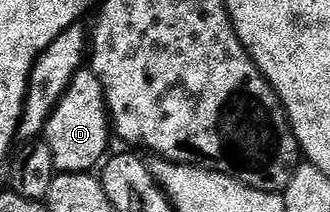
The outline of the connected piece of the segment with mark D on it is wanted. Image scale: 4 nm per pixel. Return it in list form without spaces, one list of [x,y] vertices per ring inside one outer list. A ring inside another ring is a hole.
[[[81,69],[74,73],[74,81],[70,81],[62,101],[50,113],[44,126],[42,138],[50,145],[50,153],[54,153],[57,172],[78,175],[99,168],[109,154],[108,135],[110,139],[108,99],[104,95],[102,81],[90,69]]]

